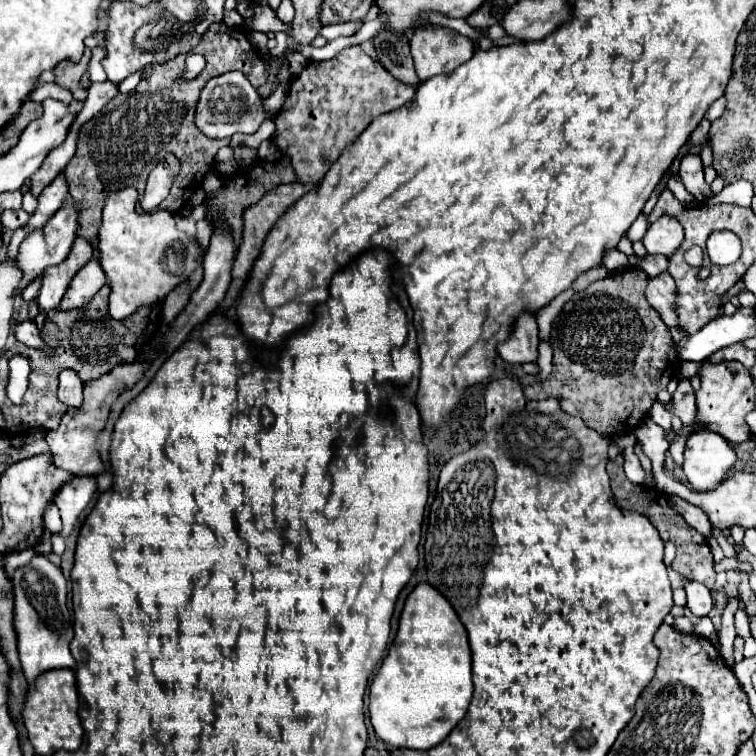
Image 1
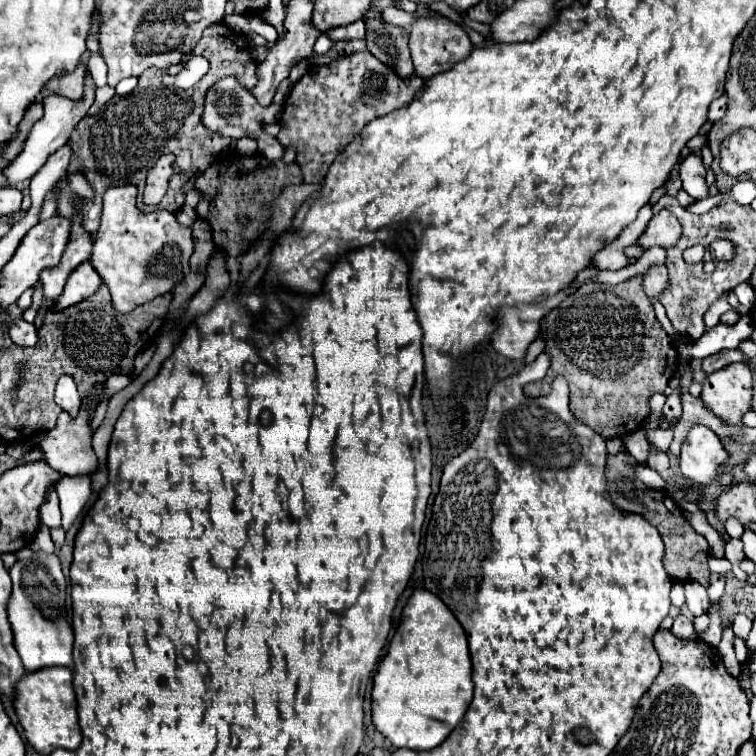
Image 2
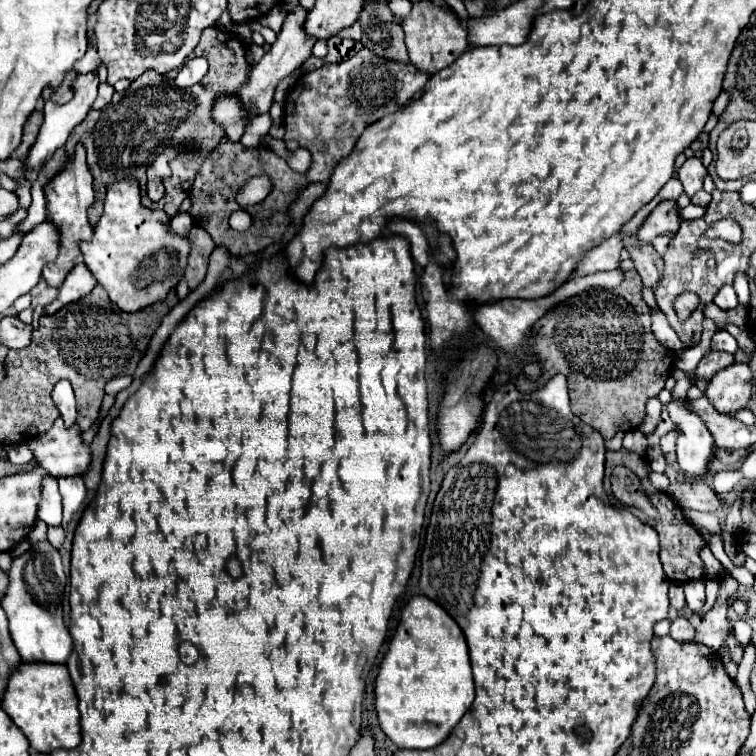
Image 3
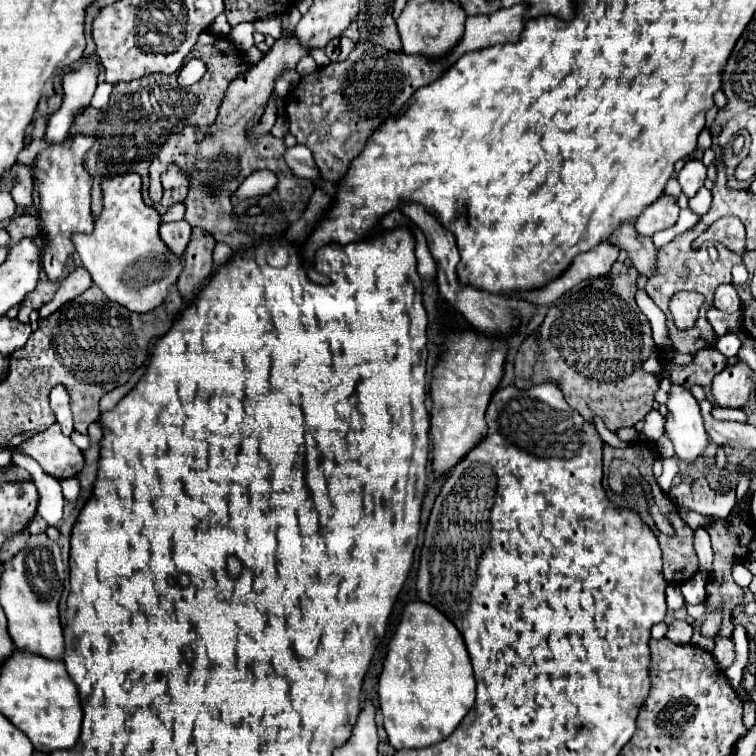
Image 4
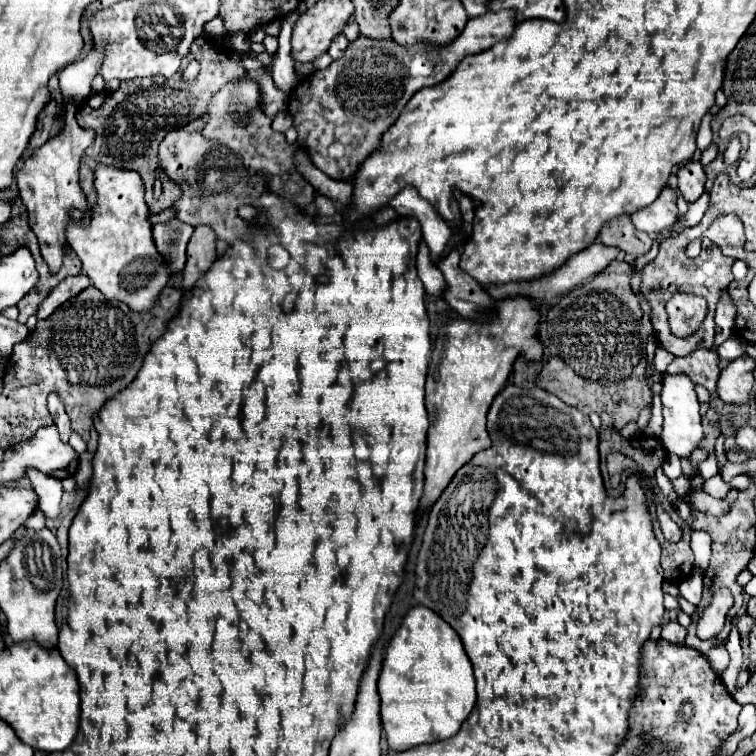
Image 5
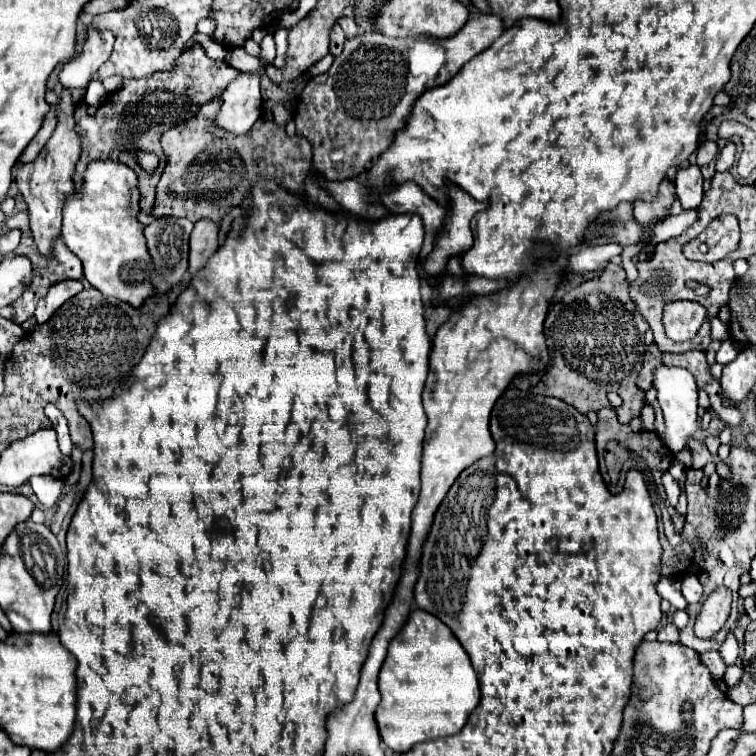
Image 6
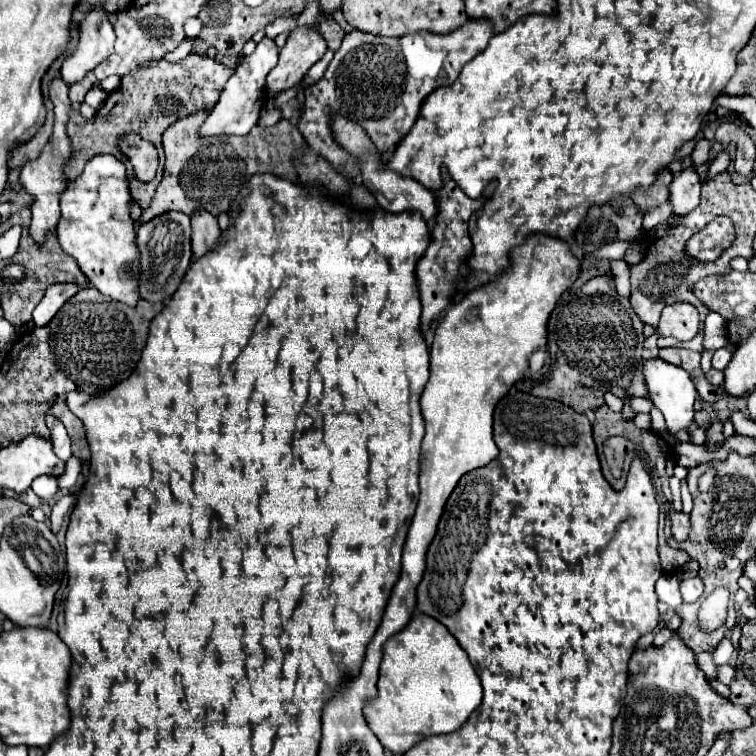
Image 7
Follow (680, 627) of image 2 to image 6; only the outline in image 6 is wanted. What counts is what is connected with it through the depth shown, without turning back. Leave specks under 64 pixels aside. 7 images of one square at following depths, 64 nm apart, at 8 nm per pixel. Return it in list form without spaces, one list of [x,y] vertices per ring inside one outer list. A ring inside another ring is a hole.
[[[668,622],[664,628],[660,628],[660,632],[658,632],[658,640],[662,640],[662,642],[676,642],[678,634],[680,634],[680,630],[678,630],[672,622]]]

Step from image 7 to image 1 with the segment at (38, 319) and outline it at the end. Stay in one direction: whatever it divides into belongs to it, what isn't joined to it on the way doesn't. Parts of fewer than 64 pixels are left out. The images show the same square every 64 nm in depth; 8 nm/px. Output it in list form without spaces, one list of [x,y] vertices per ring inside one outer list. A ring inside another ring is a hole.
[[[92,258],[70,282],[68,294],[64,296],[64,302],[60,304],[60,310],[72,310],[72,308],[86,308],[88,302],[96,296],[96,292],[106,284],[106,274],[96,258]]]

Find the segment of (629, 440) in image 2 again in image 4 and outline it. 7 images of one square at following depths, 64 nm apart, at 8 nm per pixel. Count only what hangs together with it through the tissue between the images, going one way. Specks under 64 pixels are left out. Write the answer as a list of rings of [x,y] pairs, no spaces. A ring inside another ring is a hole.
[[[594,418],[593,424],[598,430],[603,442],[609,444],[611,447],[625,448],[630,445],[630,443],[621,441],[615,433],[610,432],[600,418]]]

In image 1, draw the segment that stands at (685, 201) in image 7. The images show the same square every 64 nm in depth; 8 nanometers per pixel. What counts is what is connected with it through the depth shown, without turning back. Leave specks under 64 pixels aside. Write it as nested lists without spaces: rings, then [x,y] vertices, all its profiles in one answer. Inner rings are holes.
[[[686,154],[680,162],[680,170],[678,176],[682,180],[682,184],[686,186],[686,190],[698,200],[704,202],[712,196],[710,186],[704,182],[704,166],[698,154]]]

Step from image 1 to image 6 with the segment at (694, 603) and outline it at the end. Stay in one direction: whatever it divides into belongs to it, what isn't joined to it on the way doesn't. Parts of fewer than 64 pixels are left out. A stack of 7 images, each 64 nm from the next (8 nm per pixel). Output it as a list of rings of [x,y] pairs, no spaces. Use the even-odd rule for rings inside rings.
[[[690,572],[684,580],[682,580],[682,594],[688,600],[688,604],[696,604],[702,598],[702,584],[698,580],[696,572]]]

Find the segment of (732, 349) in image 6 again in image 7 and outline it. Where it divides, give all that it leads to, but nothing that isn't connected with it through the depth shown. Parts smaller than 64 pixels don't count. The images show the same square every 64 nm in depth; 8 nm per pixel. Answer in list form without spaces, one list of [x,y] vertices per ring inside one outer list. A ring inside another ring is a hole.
[[[718,348],[718,350],[714,352],[714,358],[712,358],[712,366],[714,366],[716,370],[724,370],[724,368],[728,366],[730,358],[732,358],[732,352],[730,352],[728,348]]]

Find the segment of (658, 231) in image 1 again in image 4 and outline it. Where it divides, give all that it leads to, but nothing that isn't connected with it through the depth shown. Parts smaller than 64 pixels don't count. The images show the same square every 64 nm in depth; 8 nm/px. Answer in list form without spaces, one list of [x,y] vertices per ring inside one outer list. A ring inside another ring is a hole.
[[[660,196],[652,206],[648,206],[648,210],[644,210],[644,214],[636,218],[634,228],[640,236],[654,236],[654,232],[674,226],[678,220],[678,212],[680,208],[676,204],[676,198]]]

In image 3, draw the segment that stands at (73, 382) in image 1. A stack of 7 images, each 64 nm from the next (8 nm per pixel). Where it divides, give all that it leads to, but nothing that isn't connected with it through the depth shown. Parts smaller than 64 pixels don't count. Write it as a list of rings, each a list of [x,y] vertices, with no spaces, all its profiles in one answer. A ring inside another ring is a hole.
[[[60,380],[52,390],[52,400],[60,410],[60,416],[64,418],[66,426],[72,426],[76,422],[76,396],[72,384],[68,380]]]

